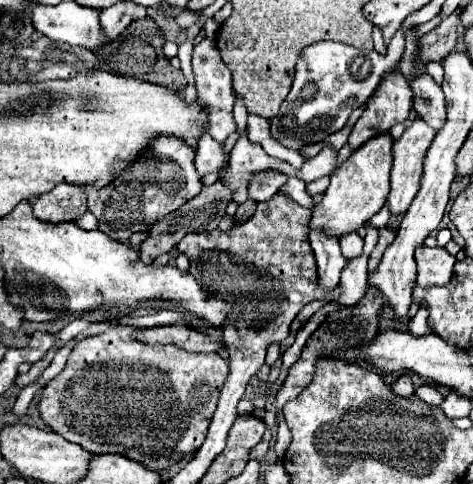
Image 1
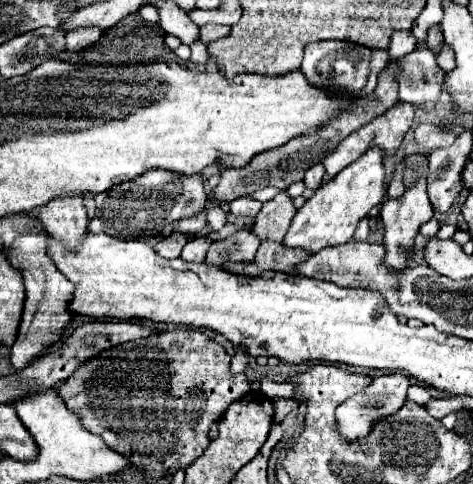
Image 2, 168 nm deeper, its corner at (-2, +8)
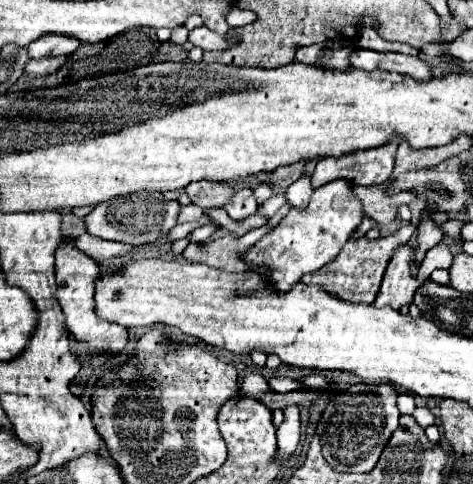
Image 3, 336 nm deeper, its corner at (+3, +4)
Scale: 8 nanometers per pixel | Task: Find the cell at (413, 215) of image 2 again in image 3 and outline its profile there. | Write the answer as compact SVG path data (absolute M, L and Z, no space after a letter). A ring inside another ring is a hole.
M399 244L387 264L381 290L375 300L377 306L391 306L393 310L399 310L401 306L409 304L409 300L413 300L413 292L417 290L419 282L415 276L411 276L411 266L413 266L411 244Z

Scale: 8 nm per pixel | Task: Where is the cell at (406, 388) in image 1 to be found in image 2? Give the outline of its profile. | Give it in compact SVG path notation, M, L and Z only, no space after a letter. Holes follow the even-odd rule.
M390 372L390 374L384 374L380 378L374 378L366 390L354 394L352 398L344 400L336 408L338 434L342 434L342 438L346 442L362 442L368 436L368 432L372 432L372 428L378 420L392 416L394 412L398 412L398 408L402 408L402 404L406 402L408 386L410 386L410 380L400 372Z

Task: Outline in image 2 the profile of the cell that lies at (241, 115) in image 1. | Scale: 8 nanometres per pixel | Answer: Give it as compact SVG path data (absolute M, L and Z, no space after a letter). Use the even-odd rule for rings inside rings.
M314 164L312 168L308 168L308 172L306 172L306 176L304 176L306 188L316 190L316 188L320 186L320 182L322 182L322 176L324 176L324 166L322 166L322 164Z

